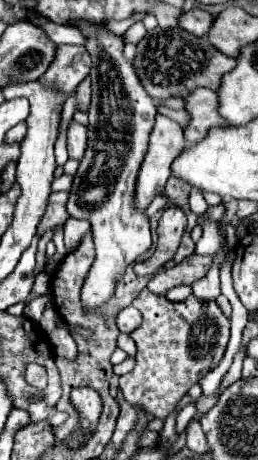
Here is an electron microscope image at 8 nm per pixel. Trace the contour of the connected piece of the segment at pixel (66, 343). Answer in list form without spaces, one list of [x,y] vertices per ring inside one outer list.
[[[55,328],[51,332],[51,346],[53,346],[53,352],[57,356],[65,356],[65,358],[73,360],[75,354],[77,354],[75,340],[73,340],[73,336],[65,328]]]

